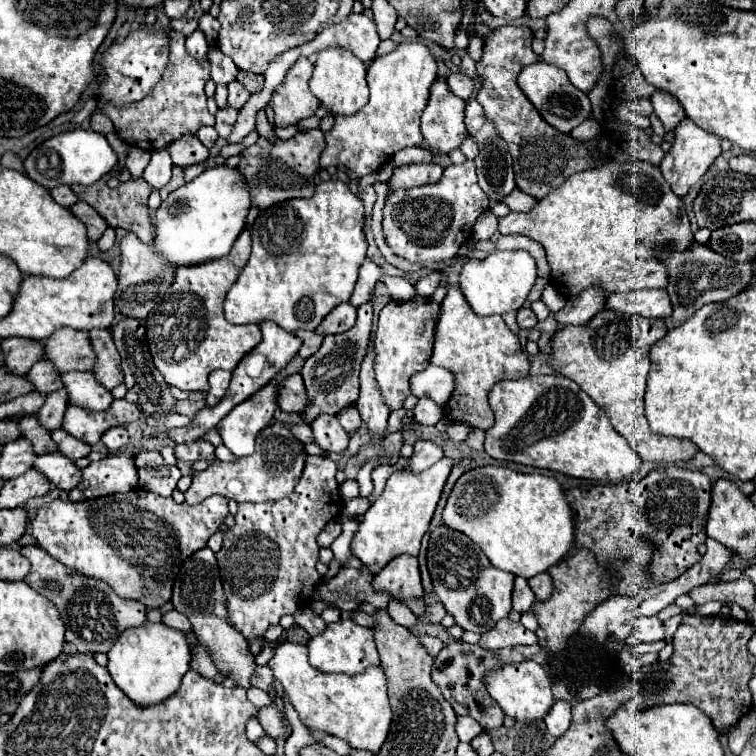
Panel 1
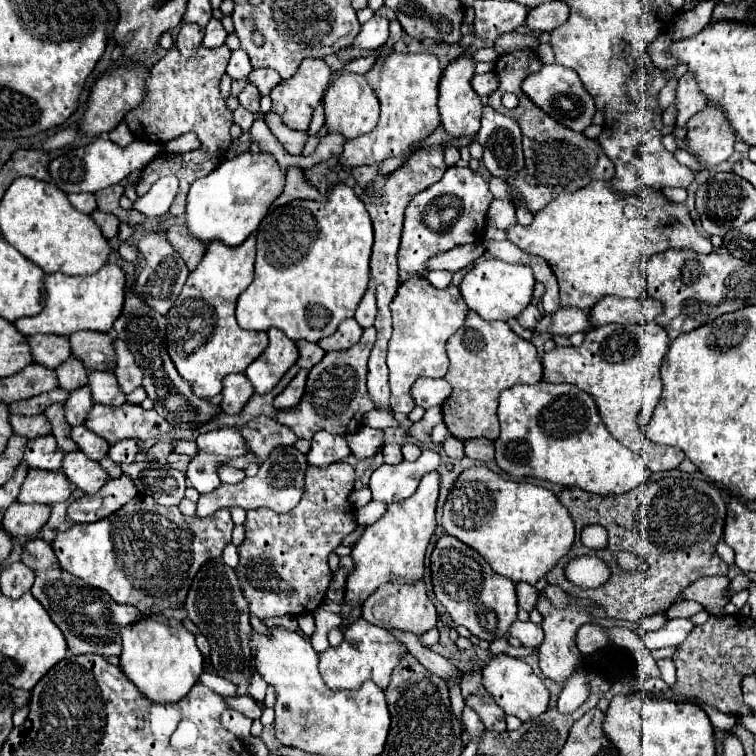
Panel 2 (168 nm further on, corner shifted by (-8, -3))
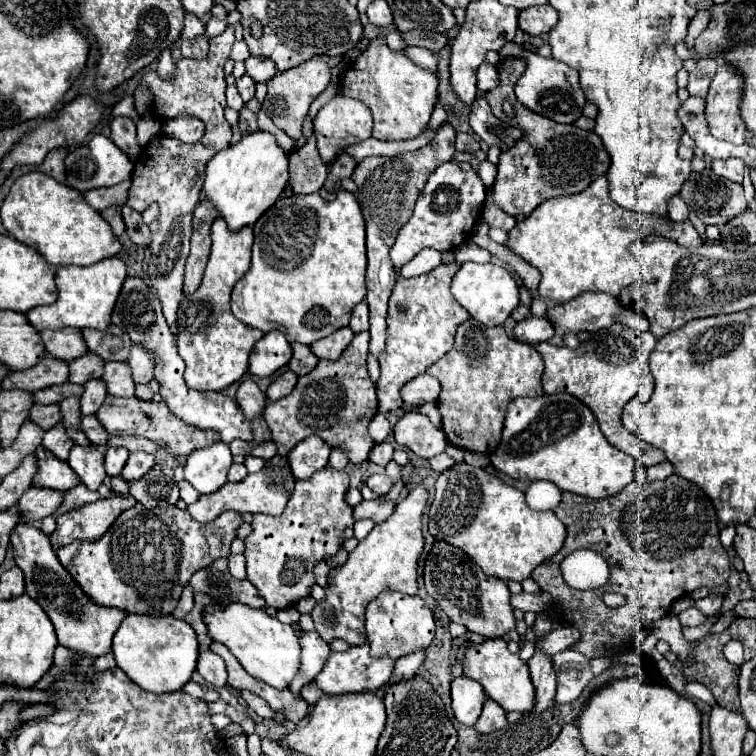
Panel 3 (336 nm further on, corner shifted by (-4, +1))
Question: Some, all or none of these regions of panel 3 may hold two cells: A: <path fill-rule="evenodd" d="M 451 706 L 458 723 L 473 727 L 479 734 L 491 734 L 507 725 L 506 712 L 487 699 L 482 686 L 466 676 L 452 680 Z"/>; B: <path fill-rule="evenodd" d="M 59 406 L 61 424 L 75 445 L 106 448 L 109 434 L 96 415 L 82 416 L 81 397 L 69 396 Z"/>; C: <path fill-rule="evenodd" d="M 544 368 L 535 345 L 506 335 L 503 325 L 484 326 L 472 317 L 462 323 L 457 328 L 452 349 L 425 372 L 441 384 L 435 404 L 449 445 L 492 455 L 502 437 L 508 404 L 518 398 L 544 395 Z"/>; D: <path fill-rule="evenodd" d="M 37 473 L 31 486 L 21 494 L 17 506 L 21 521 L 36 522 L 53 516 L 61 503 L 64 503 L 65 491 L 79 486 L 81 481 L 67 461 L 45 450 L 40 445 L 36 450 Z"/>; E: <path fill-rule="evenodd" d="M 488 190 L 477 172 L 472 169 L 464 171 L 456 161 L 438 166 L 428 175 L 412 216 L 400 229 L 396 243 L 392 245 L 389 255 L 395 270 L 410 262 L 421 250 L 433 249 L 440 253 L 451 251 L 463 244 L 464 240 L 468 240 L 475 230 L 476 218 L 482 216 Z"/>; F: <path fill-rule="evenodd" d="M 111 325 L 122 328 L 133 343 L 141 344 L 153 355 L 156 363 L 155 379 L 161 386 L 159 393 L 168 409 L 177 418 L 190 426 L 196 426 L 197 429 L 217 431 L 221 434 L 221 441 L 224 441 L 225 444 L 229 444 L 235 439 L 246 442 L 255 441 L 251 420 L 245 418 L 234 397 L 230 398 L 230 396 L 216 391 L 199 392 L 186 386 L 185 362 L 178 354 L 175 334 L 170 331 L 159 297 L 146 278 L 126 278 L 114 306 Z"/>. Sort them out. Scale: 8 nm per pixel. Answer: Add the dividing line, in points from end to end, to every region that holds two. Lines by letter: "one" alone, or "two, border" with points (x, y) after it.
A: two, border (487, 699), (480, 713), (473, 726)
B: two, border (83, 416), (80, 419), (80, 428), (91, 444)
C: one
D: two, border (33, 485), (58, 489), (64, 492)
E: one
F: one

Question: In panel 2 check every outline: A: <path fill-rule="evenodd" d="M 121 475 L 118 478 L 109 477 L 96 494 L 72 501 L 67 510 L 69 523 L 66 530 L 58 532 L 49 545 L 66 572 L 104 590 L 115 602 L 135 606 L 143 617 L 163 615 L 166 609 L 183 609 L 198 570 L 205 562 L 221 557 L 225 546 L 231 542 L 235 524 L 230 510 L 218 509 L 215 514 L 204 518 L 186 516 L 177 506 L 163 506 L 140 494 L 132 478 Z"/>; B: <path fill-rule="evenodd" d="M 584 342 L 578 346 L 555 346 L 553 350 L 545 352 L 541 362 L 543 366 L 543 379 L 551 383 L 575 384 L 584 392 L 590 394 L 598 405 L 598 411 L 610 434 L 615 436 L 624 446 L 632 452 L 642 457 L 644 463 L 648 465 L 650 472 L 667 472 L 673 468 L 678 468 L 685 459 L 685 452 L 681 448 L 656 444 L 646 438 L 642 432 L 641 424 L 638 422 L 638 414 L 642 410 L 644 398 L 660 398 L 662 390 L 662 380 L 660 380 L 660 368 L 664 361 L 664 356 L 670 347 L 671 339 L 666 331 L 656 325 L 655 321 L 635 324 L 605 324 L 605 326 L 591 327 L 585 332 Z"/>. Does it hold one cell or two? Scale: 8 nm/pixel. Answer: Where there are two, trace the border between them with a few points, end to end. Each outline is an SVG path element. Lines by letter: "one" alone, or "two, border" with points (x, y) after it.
A: two, border (139, 493), (130, 501), (99, 520), (82, 523), (69, 520)
B: one

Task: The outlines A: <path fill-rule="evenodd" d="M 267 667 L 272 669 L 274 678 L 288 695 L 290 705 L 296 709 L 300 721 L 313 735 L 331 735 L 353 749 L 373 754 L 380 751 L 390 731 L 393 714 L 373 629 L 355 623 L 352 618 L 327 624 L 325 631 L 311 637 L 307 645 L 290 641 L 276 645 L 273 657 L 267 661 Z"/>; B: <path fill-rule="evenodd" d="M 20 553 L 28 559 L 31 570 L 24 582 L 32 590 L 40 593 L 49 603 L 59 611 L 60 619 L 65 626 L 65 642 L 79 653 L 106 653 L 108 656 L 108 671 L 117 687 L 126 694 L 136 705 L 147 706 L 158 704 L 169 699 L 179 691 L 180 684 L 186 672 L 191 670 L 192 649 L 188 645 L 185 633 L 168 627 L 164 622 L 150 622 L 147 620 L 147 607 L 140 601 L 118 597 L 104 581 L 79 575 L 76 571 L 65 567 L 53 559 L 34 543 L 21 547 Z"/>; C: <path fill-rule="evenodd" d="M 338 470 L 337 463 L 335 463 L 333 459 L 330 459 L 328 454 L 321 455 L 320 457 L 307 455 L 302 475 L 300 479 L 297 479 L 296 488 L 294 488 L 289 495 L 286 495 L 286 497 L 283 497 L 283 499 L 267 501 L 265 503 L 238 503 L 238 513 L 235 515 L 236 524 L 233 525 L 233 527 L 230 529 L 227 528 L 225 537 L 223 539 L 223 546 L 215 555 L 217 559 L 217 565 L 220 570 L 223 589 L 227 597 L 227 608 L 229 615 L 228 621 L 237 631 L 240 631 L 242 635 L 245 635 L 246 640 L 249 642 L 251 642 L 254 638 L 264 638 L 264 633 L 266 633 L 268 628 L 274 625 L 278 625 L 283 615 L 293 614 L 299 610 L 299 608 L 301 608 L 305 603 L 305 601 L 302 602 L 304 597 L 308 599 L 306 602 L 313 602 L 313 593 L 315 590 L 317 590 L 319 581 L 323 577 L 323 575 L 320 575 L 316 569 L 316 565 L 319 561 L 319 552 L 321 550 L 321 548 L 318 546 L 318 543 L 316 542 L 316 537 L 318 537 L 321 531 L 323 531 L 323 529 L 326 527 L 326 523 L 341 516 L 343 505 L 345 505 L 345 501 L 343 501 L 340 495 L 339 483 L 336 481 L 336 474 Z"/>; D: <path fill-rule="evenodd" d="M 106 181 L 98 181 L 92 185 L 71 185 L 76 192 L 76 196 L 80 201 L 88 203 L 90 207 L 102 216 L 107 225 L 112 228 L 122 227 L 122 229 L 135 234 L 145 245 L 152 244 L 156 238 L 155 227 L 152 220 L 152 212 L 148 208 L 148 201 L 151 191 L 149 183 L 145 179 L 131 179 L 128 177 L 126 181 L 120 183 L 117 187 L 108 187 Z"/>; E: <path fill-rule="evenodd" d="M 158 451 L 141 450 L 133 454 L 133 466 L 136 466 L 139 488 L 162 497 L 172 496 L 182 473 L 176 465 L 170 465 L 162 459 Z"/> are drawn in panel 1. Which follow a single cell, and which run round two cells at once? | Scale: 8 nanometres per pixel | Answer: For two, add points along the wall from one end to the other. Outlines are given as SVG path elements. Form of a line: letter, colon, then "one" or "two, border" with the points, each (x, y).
A: two, border (307, 645), (308, 662), (321, 672), (355, 674), (366, 670), (372, 665), (380, 664)
B: two, border (146, 620), (139, 625), (126, 628), (114, 640), (107, 653)
C: one
D: one
E: one

